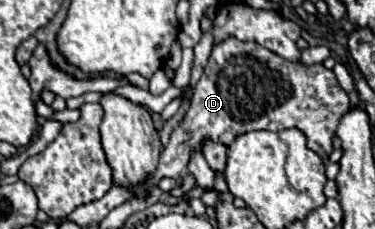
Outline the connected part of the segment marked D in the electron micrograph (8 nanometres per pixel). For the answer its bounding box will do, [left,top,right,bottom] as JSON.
[144,37,350,187]

